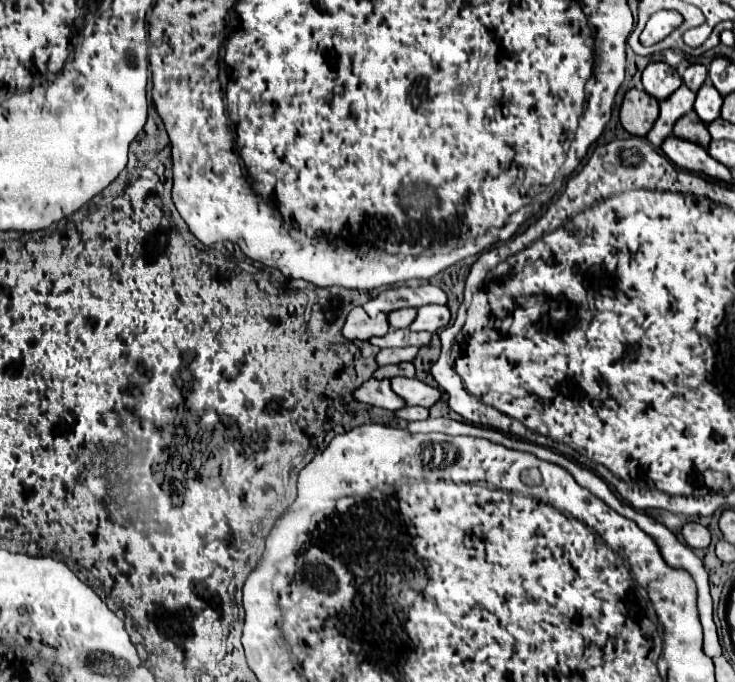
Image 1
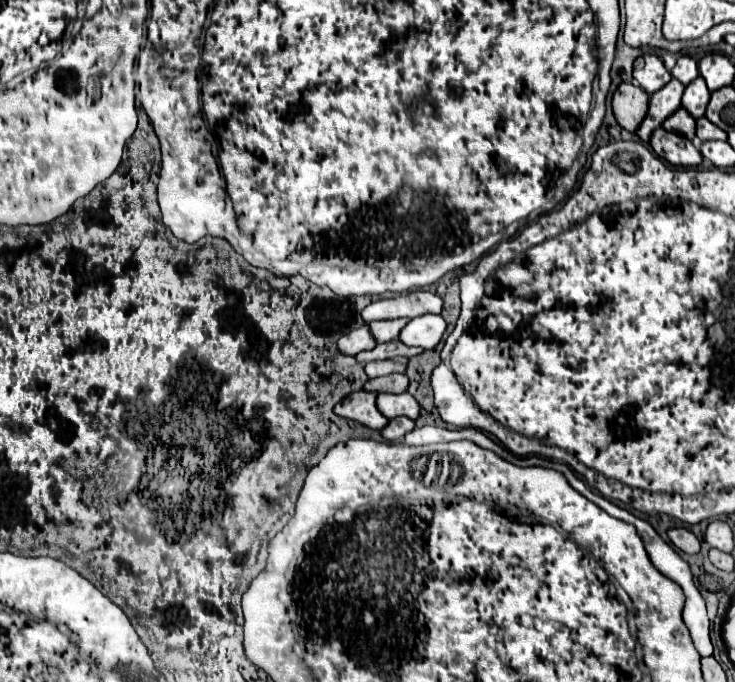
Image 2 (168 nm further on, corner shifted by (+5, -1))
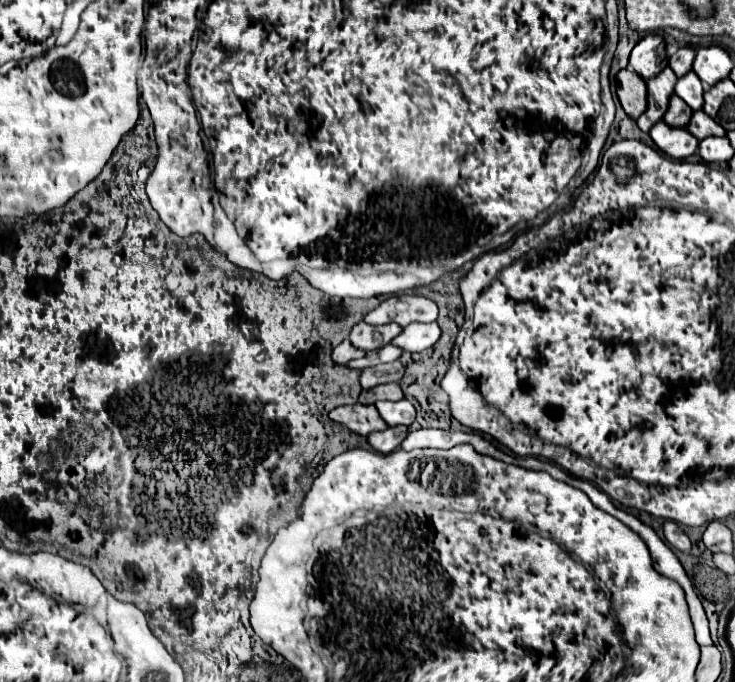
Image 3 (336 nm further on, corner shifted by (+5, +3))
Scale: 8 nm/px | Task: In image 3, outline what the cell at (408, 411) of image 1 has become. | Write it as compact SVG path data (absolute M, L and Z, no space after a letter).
M394 426L394 428L388 428L384 432L374 432L368 436L368 442L370 446L380 452L380 454L388 454L388 452L394 452L402 440L406 438L408 434L408 428L406 426Z

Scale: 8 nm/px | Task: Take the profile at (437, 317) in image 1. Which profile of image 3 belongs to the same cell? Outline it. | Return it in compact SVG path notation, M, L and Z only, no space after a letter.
M414 322L414 324L406 326L394 338L392 344L402 348L404 352L422 352L426 348L432 348L434 342L438 342L438 336L440 336L440 328L436 322L430 322L430 324Z

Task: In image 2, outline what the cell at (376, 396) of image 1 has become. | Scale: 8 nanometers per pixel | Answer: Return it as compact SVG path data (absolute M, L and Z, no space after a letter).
M358 390L350 396L346 396L342 402L338 402L334 406L334 412L342 418L348 418L348 420L354 420L354 422L360 422L368 428L374 428L374 430L382 430L388 422L388 418L376 410L376 396L378 394L370 394L366 390Z

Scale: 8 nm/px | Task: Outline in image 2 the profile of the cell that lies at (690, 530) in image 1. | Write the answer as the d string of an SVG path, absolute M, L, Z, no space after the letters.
M672 528L668 530L668 538L672 540L672 544L676 548L680 548L686 554L698 554L700 552L700 540L694 532L686 530L686 528Z

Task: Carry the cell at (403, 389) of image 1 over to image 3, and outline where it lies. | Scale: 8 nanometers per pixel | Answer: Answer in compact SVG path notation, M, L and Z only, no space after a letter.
M382 400L376 402L376 408L388 426L400 426L400 424L410 426L416 418L416 410L414 406L410 406L408 400L398 400L398 402Z

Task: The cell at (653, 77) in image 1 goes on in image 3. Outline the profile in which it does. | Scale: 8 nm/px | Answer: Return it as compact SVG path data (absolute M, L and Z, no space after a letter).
M646 34L634 46L630 64L642 78L654 78L654 74L660 74L668 66L664 38L658 34Z

